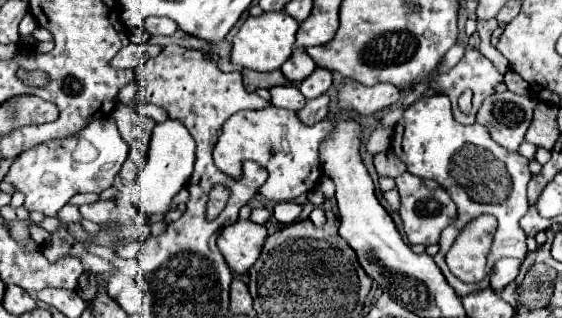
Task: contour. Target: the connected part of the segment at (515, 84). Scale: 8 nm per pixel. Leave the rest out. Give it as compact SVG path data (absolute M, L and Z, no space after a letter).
M506 72L506 74L504 74L504 84L508 86L510 92L516 92L516 94L528 94L528 82L522 80L516 72Z

